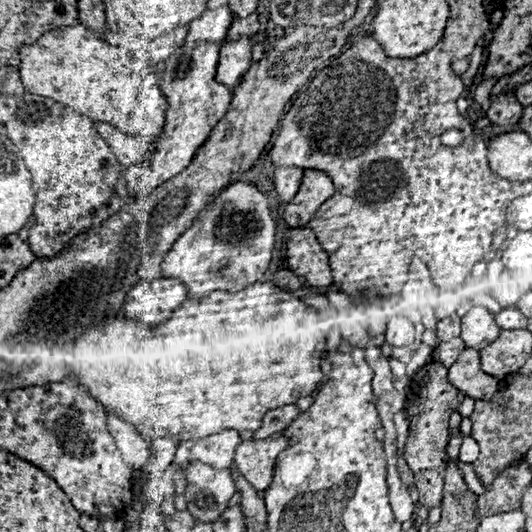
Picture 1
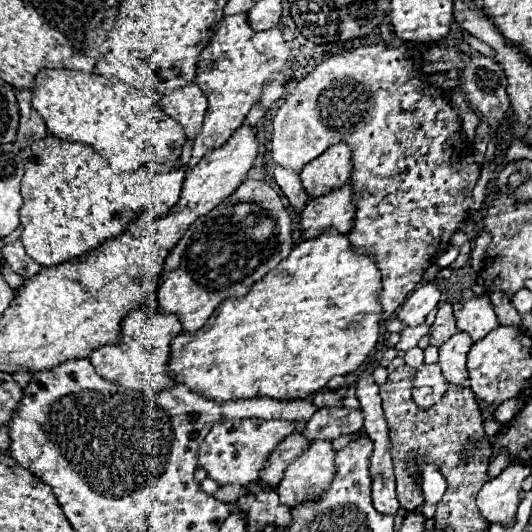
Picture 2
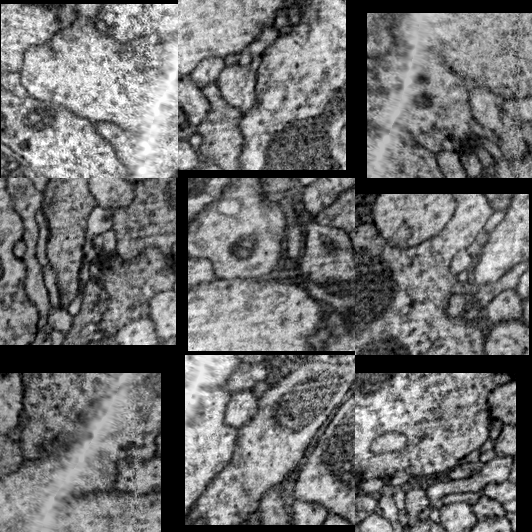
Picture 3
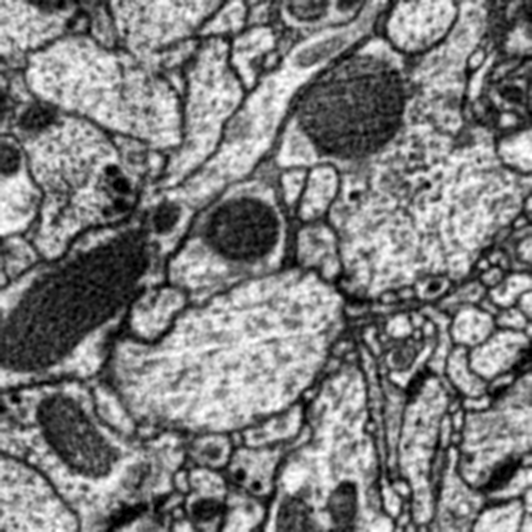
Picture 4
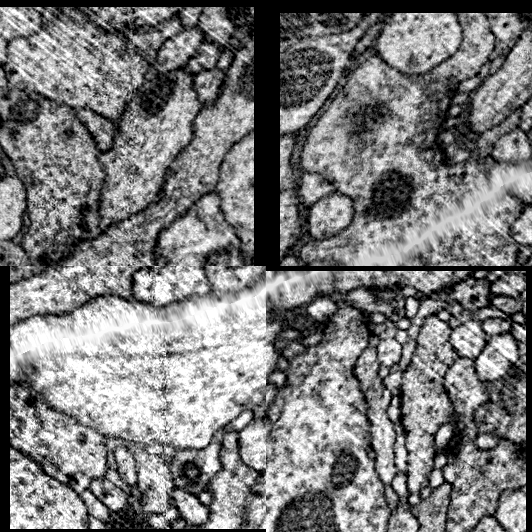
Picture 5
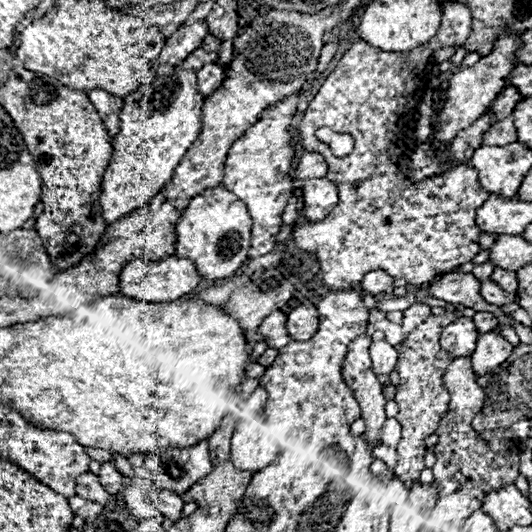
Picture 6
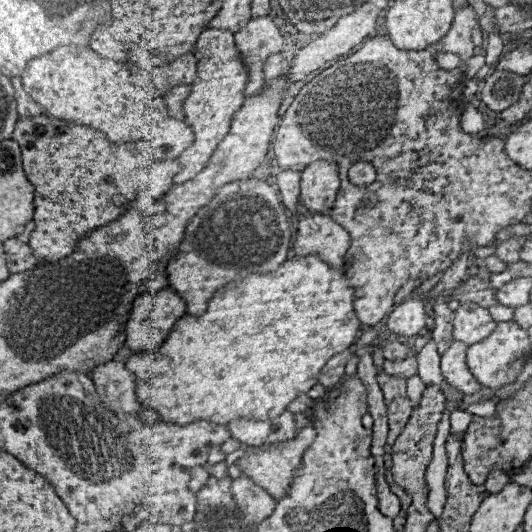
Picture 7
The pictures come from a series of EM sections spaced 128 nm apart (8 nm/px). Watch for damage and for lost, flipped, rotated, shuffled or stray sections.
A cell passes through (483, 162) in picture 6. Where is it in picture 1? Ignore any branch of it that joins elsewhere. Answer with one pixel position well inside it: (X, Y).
(513, 156)

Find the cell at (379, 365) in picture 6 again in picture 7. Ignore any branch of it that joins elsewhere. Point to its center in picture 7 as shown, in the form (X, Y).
(408, 319)

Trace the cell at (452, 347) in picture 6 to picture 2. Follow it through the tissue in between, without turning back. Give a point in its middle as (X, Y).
(478, 318)

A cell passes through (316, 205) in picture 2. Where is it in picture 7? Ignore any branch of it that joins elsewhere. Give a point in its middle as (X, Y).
(318, 234)

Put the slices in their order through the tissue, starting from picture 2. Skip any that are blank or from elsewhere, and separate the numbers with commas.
2, 7, 4, 1, 3, 5, 6

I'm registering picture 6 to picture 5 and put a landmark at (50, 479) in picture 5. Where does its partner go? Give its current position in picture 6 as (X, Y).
(41, 488)

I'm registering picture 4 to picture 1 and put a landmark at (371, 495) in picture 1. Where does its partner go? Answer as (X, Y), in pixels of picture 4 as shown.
(364, 496)

